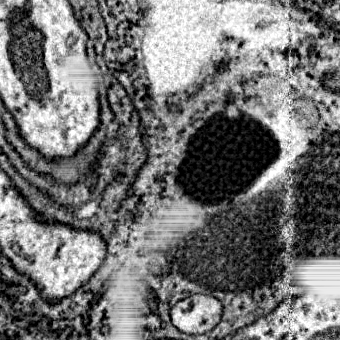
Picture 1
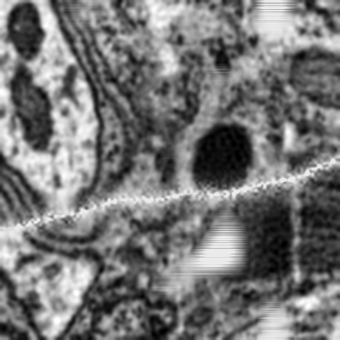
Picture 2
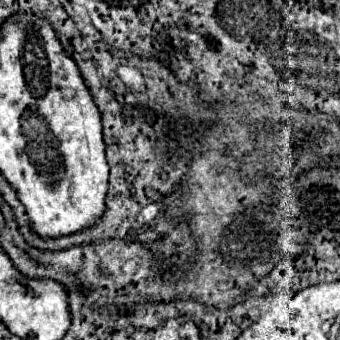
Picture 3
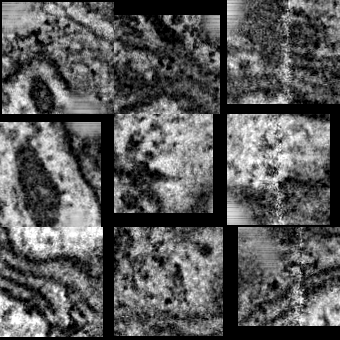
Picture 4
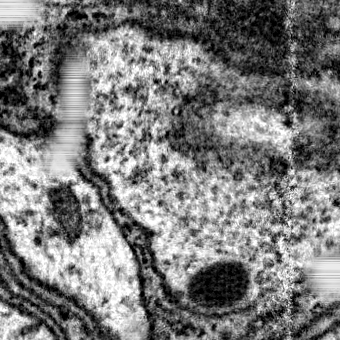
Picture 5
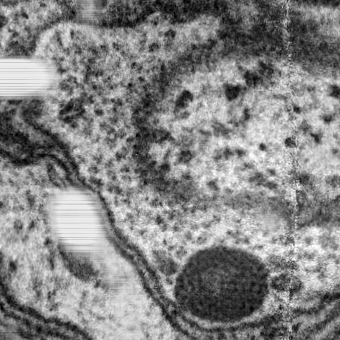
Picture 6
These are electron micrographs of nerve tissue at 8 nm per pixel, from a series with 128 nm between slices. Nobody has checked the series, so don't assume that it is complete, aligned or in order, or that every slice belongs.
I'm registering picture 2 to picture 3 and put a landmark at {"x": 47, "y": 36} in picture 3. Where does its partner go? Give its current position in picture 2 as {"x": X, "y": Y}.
{"x": 41, "y": 37}

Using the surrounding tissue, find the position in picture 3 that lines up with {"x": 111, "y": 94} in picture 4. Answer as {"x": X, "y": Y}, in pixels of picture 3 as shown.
{"x": 110, "y": 92}

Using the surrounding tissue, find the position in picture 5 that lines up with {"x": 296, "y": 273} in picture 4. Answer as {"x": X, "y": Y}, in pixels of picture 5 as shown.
{"x": 286, "y": 286}

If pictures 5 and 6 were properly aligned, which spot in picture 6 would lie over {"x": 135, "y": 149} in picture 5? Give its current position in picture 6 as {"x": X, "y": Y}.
{"x": 134, "y": 149}

